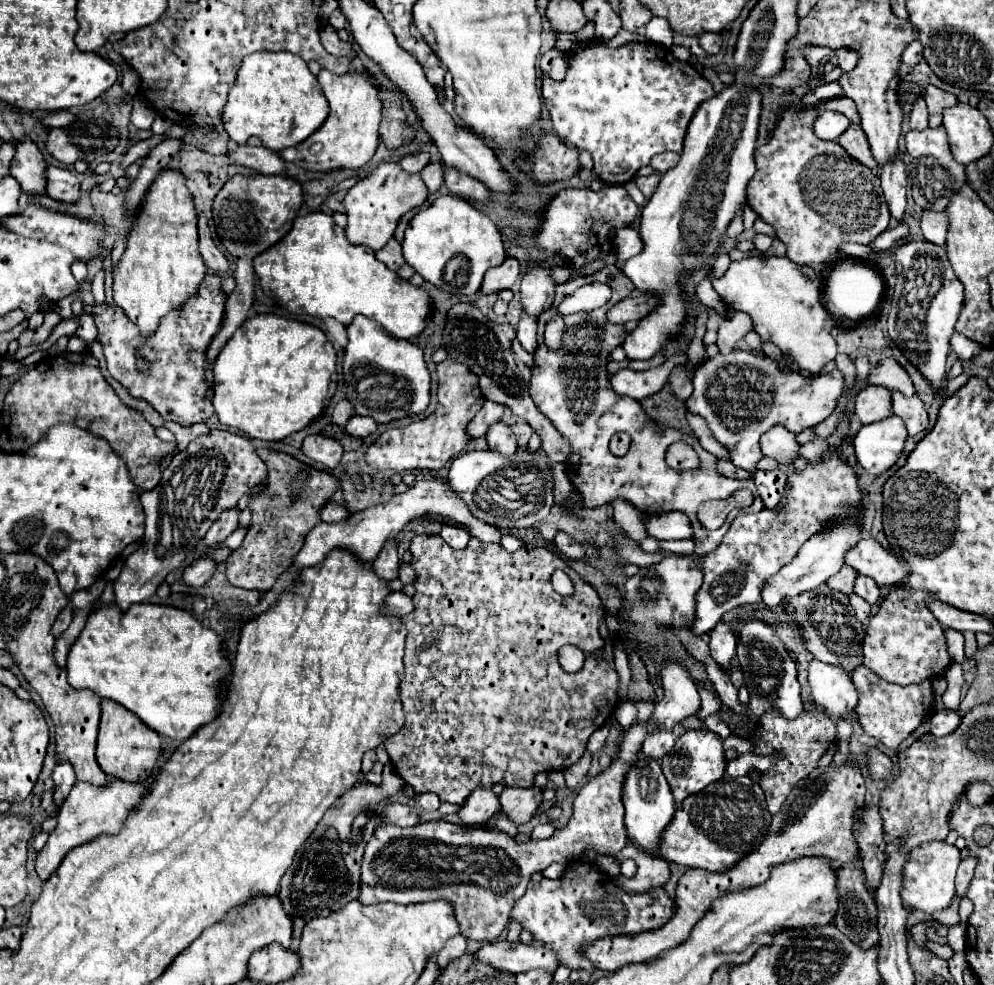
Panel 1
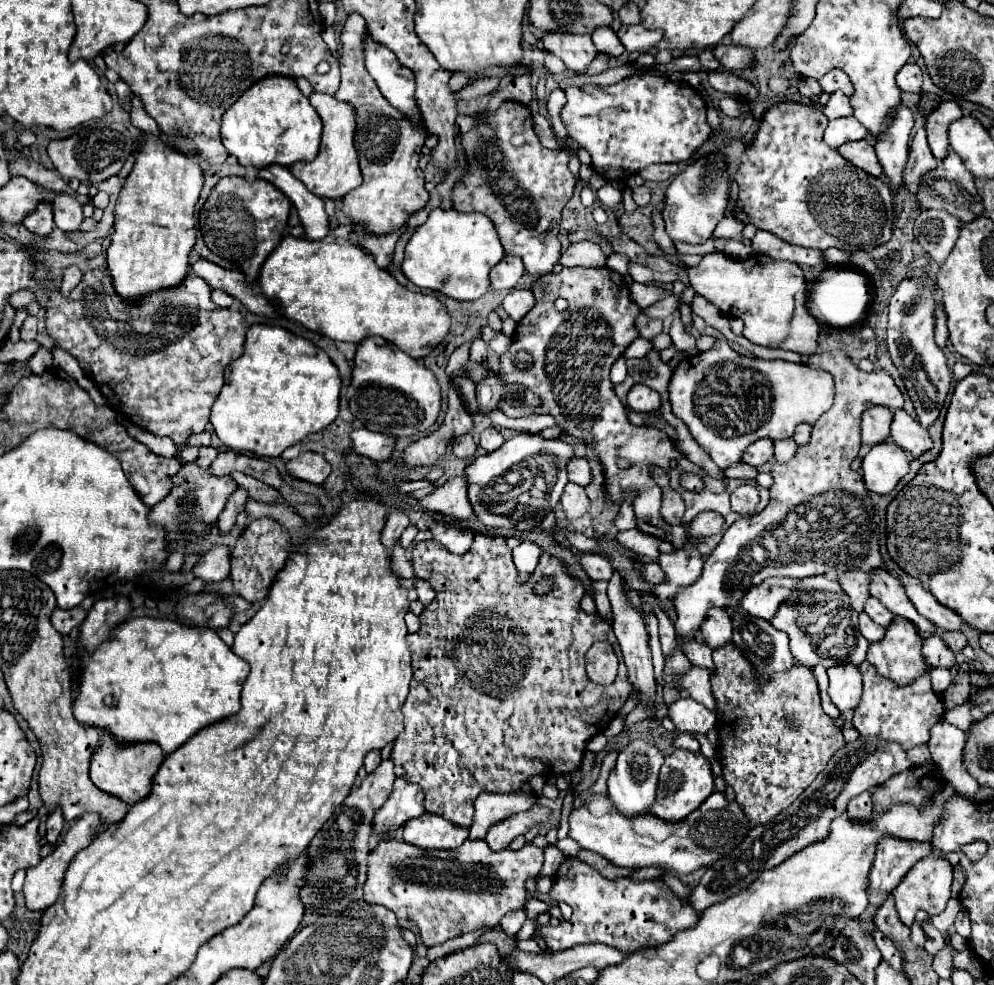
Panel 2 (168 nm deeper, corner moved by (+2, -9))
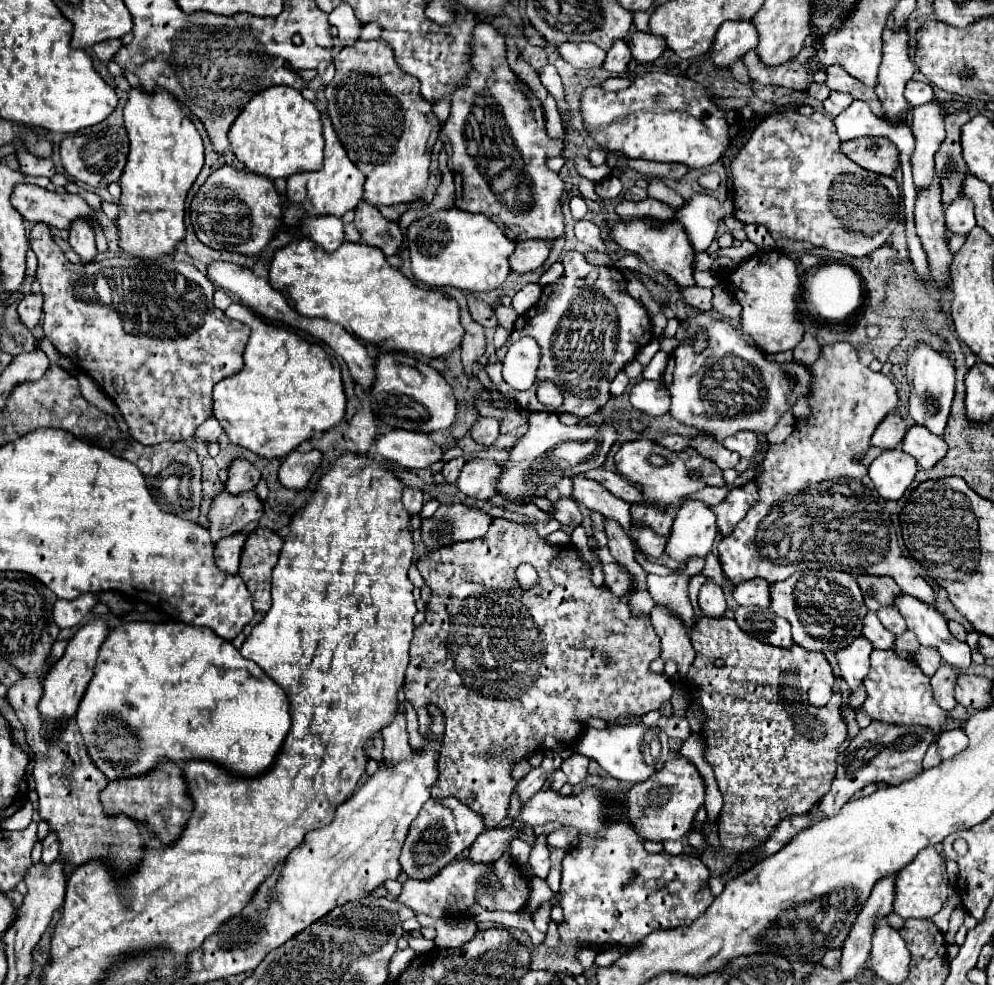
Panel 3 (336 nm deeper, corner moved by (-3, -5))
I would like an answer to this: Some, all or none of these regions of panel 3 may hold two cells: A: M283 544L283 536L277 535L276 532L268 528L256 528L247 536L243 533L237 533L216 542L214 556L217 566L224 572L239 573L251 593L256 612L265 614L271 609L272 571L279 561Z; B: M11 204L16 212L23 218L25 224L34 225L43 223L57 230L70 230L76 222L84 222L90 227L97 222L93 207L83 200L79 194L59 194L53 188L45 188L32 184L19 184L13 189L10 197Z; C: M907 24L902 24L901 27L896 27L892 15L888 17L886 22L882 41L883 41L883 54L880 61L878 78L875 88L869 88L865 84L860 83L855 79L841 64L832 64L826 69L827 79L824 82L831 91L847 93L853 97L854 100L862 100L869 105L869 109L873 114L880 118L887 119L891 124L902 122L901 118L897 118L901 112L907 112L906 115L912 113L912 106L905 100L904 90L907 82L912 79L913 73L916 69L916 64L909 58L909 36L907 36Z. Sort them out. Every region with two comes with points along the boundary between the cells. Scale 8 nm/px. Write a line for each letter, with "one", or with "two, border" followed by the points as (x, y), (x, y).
A: two, border (247, 536), (239, 558), (238, 572)
B: one
C: two, border (874, 88), (874, 93), (880, 101), (885, 117)

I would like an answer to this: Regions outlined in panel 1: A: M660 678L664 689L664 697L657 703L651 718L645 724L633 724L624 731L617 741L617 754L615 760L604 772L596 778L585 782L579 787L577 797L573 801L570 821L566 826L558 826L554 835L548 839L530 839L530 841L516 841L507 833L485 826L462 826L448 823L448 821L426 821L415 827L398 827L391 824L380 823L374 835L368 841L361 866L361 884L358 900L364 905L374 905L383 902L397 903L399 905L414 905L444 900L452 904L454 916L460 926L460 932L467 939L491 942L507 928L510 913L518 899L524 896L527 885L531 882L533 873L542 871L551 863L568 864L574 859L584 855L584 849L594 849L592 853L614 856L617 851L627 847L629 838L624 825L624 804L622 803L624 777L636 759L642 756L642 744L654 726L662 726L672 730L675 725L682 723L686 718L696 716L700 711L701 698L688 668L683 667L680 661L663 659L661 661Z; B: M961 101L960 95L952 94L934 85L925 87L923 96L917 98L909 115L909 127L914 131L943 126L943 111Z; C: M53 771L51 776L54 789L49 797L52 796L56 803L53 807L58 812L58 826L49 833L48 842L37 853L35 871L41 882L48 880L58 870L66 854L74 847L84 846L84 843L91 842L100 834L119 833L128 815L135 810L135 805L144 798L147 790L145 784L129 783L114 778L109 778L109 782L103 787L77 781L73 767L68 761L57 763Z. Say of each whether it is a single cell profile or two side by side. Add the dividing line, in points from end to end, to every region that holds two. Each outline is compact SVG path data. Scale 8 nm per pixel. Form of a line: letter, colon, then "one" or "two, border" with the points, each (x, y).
A: one
B: two, border (923, 96), (922, 98), (928, 112), (929, 127)
C: two, border (77, 782), (66, 796), (55, 809)

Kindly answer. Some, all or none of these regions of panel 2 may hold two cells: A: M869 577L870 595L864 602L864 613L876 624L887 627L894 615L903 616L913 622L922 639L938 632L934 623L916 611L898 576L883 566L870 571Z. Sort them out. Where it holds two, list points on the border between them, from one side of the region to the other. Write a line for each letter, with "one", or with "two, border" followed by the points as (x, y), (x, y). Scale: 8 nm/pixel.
A: two, border (870, 595), (877, 597), (894, 614)

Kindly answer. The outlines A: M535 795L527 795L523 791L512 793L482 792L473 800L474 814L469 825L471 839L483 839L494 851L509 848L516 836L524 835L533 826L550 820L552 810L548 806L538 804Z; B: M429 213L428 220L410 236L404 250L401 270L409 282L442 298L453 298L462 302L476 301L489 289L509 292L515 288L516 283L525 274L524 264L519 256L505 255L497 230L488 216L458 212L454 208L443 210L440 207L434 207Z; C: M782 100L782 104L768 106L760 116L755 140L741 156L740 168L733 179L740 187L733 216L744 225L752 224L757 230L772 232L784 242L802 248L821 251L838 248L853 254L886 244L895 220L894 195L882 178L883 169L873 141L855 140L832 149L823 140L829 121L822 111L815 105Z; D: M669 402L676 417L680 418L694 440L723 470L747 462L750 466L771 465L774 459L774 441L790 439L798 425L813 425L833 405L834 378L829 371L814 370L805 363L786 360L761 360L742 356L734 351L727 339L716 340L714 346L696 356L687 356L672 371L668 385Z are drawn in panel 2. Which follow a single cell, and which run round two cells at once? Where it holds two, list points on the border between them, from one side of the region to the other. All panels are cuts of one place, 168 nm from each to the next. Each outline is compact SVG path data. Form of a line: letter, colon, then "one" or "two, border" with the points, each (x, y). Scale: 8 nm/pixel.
A: two, border (536, 803), (524, 811), (514, 813), (500, 822), (494, 823), (483, 838)
B: two, border (505, 255), (488, 273), (489, 288)
C: two, border (837, 149), (844, 158), (855, 166), (871, 175), (881, 177)
D: two, border (774, 440), (770, 437), (756, 439), (745, 450), (741, 458), (743, 461)

